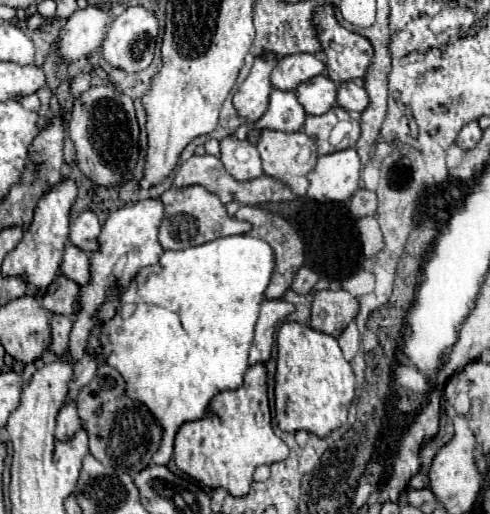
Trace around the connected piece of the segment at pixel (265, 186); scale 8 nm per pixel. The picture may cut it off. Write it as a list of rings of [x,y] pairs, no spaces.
[[[193,155],[189,161],[185,161],[175,179],[173,179],[173,187],[191,187],[191,185],[201,185],[205,189],[209,189],[209,193],[217,193],[217,197],[221,197],[221,203],[227,205],[231,201],[237,201],[239,205],[257,205],[257,203],[271,203],[271,201],[289,201],[293,199],[295,195],[291,193],[291,189],[283,183],[279,183],[277,179],[273,177],[267,177],[267,175],[261,175],[253,181],[237,181],[233,179],[225,167],[221,165],[221,161],[213,155]]]

